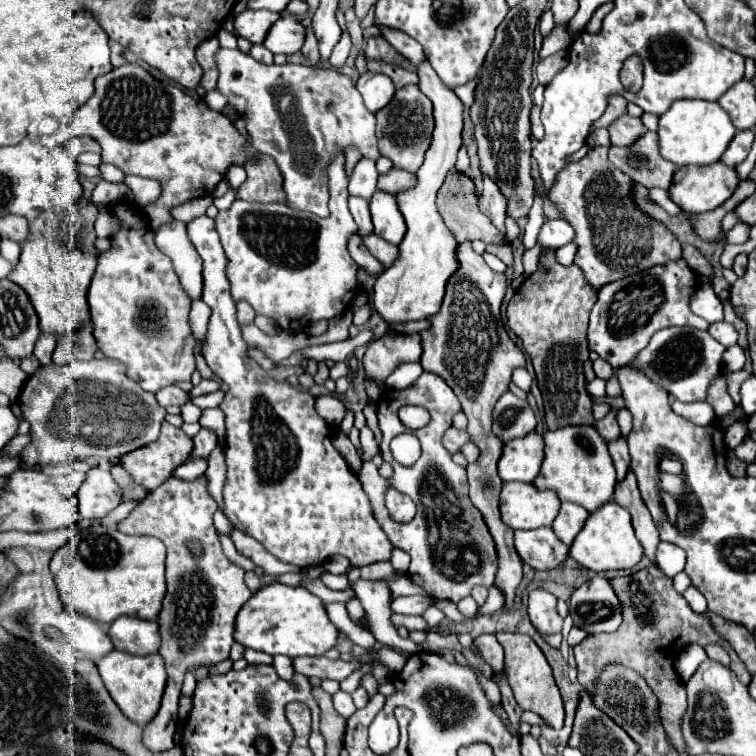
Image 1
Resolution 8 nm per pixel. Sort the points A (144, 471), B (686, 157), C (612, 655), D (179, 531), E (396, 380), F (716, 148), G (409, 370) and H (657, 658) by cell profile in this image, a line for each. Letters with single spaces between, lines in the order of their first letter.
A
B F
C H
D
E G

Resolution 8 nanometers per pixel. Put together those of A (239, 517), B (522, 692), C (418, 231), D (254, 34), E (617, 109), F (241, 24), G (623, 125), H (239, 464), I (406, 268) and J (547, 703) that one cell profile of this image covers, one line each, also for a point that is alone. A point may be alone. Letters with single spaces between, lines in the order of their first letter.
A H
B J
C I
D F
E
G

